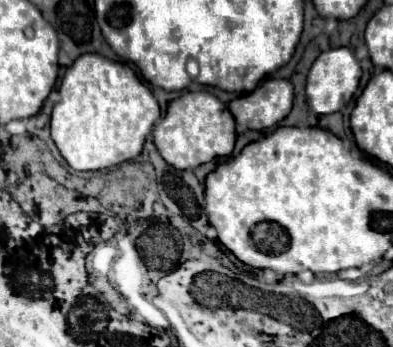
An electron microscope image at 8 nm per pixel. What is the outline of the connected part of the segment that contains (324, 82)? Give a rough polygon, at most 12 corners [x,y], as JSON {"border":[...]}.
{"border":[[351,48],[313,62],[307,102],[317,114],[341,110],[355,94],[361,66]]}

